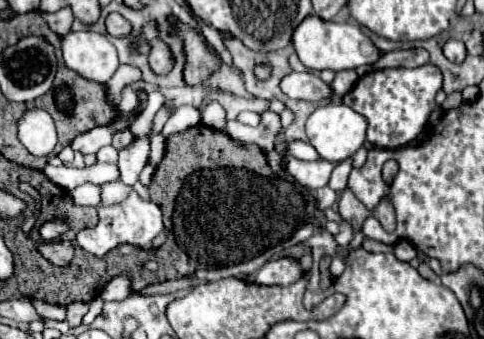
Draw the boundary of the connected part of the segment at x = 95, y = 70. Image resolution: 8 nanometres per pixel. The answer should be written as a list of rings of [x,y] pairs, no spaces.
[[[78,31],[60,37],[62,57],[68,69],[96,83],[106,83],[118,69],[116,47],[94,31]]]

